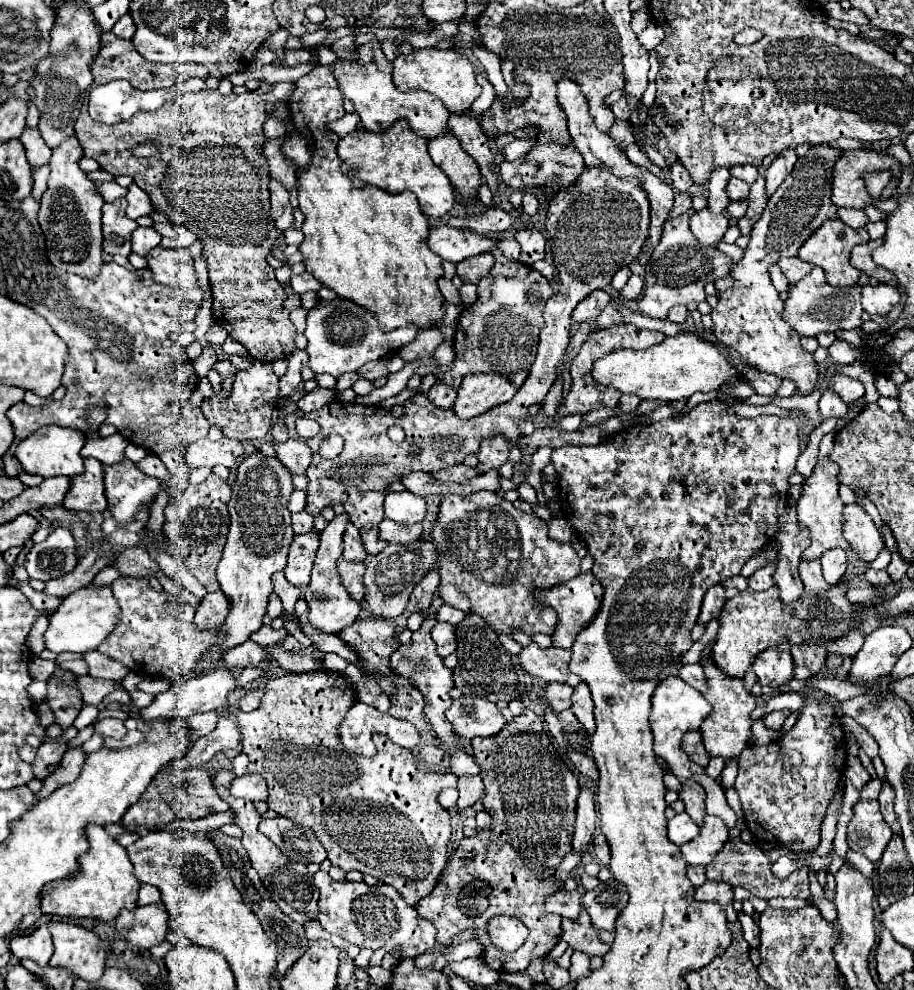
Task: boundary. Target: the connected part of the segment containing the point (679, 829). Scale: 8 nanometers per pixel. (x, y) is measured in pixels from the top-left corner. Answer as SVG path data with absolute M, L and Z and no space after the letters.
M686 812L676 814L672 820L668 820L668 838L676 846L682 846L688 840L694 840L694 836L698 834L700 834L700 826L694 824L694 820Z

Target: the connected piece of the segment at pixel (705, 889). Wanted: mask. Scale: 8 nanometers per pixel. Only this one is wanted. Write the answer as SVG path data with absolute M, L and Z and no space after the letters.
M708 880L708 882L704 882L700 888L696 888L694 898L696 898L698 902L718 902L718 904L722 904L728 922L736 922L736 920L738 920L738 916L736 916L736 912L734 912L734 908L732 908L734 896L732 896L732 886L730 886L730 884L710 882L710 880Z

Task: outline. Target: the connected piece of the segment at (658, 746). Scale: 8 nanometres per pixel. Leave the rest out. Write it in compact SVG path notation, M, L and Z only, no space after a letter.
M670 676L660 682L660 686L652 694L652 712L650 712L650 728L654 734L654 752L668 764L668 772L674 774L682 784L686 780L696 780L696 782L706 782L704 780L704 768L698 764L692 766L692 760L688 754L682 750L682 738L688 730L698 730L704 718L712 712L712 704L706 702L706 698L688 686L684 680L678 676Z

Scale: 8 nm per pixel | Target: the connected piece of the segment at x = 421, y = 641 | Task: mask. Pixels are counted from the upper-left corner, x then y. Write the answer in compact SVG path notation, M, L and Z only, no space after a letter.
M430 606L428 612L422 612L422 616L424 616L422 628L414 632L412 642L406 644L406 646L400 646L390 656L390 670L396 674L396 678L410 680L416 686L416 690L422 692L424 702L426 702L426 708L424 708L426 718L428 718L428 722L432 724L434 732L438 734L438 738L442 740L446 746L446 750L448 750L448 760L450 760L452 772L456 776L478 776L480 774L480 766L476 764L476 760L474 760L472 754L466 754L466 750L462 746L459 746L458 738L452 730L452 724L448 724L448 720L444 716L444 712L452 704L450 690L454 688L454 684L452 684L452 670L444 666L444 660L440 656L436 656L436 646L432 644L432 638L430 638L430 630L436 624L436 610L434 610L434 606Z

